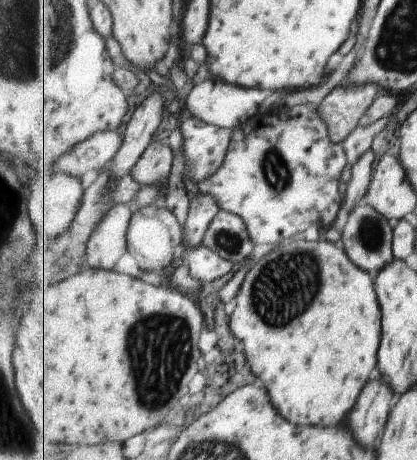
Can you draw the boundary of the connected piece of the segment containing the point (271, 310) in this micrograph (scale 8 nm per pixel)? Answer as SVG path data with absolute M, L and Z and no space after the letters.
M299 240L299 242L289 242L281 244L273 252L261 257L261 260L255 264L251 272L246 275L242 288L236 297L237 305L233 314L230 316L230 330L234 337L239 341L245 342L244 354L248 364L251 366L254 374L257 374L259 381L265 380L265 388L268 390L270 397L273 396L273 404L277 404L277 410L291 422L295 424L319 424L319 426L335 426L347 418L351 408L355 406L359 394L363 392L365 384L369 382L369 376L373 368L377 366L377 354L379 354L379 344L381 344L381 314L379 308L380 302L377 302L375 294L376 282L375 275L360 268L352 262L345 250L335 246L333 242L327 240Z

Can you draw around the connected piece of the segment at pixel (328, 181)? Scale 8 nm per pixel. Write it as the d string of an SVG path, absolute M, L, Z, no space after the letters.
M303 104L277 114L257 114L233 130L223 166L203 180L199 192L215 196L219 208L241 216L253 244L279 244L309 226L328 230L341 220L341 174L348 164L342 143L333 143L318 108Z

